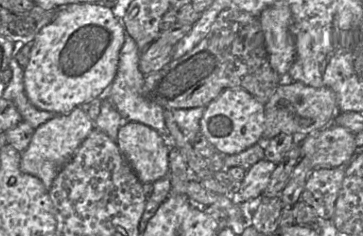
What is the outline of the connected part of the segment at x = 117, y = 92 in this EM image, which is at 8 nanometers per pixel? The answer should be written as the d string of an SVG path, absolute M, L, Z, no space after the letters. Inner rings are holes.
M125 32L125 41L120 51L118 70L110 87L104 94L104 99L109 100L115 109L123 117L124 121L140 122L155 129L163 138L168 148L175 147L175 141L171 136L164 119L164 108L148 101L141 95L145 75L140 71L140 54L136 42Z

